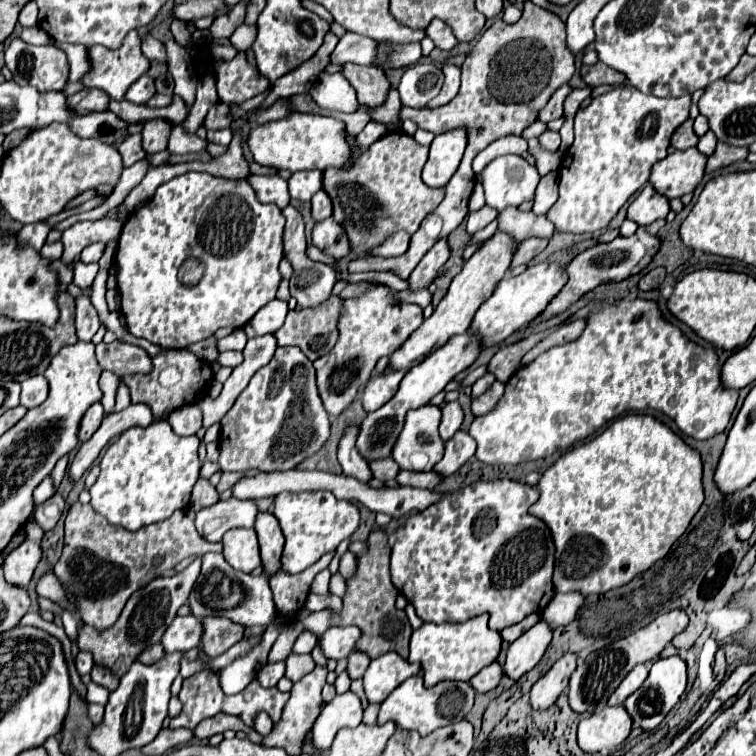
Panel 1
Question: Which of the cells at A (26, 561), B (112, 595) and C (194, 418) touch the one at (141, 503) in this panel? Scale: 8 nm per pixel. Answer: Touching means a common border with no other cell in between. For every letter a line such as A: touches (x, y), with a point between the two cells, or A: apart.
A: apart
B: touches (128, 528)
C: touches (175, 431)

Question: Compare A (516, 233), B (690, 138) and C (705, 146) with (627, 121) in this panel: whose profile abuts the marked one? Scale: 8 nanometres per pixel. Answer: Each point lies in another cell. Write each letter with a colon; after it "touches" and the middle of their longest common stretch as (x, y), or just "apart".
A: touches (549, 220)
B: touches (677, 128)
C: apart

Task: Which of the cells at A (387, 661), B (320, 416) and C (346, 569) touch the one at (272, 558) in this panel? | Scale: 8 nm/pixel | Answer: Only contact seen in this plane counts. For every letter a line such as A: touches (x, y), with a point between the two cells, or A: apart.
A: apart
B: apart
C: apart

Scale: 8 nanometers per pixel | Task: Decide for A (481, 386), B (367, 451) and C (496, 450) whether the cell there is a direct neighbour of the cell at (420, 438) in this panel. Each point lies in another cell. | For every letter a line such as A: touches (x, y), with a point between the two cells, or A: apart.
A: apart
B: touches (403, 426)
C: apart

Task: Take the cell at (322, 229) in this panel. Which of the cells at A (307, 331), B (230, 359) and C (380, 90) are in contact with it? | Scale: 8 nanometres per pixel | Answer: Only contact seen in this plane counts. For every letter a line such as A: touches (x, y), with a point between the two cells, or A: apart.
A: apart
B: apart
C: apart

